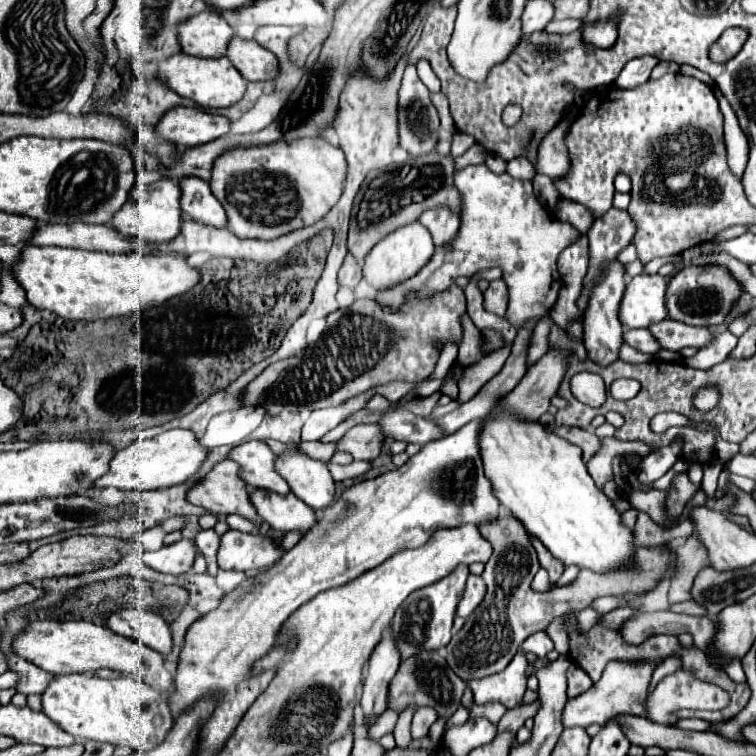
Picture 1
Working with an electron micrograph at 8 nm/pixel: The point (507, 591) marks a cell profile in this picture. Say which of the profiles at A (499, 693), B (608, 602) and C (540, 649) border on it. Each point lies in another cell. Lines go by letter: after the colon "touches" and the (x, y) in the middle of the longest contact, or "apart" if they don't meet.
A: touches (495, 673)
B: touches (608, 595)
C: touches (529, 636)

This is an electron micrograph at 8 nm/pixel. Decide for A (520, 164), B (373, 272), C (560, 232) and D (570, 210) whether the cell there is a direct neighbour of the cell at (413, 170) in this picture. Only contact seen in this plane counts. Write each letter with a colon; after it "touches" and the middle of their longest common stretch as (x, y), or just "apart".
A: apart
B: touches (384, 237)
C: touches (458, 191)
D: apart

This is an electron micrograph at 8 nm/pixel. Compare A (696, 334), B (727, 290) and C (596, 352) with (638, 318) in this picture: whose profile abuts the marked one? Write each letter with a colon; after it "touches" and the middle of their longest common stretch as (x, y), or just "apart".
A: touches (657, 322)
B: touches (664, 298)
C: touches (619, 308)

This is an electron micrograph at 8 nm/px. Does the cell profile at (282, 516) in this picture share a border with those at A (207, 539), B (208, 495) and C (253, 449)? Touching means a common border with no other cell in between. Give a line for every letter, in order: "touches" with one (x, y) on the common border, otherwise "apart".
A: apart
B: touches (253, 505)
C: touches (270, 490)

